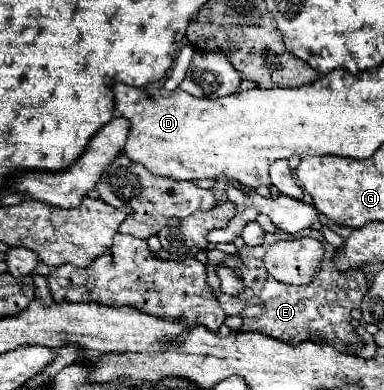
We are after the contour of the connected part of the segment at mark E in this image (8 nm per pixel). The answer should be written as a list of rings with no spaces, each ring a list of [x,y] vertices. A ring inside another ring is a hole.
[[[307,228],[293,234],[293,236],[283,234],[283,232],[279,232],[279,234],[266,233],[264,241],[265,244],[259,246],[259,248],[245,246],[243,250],[239,250],[239,254],[237,254],[239,262],[229,262],[229,256],[223,254],[221,250],[209,250],[207,252],[207,258],[209,258],[207,282],[217,292],[219,304],[225,310],[225,314],[227,316],[241,316],[245,306],[259,304],[259,306],[265,308],[265,314],[259,316],[259,318],[243,318],[243,330],[261,332],[265,336],[277,338],[277,340],[287,342],[287,344],[299,344],[299,342],[305,342],[305,340],[313,340],[313,342],[321,342],[321,344],[331,344],[333,348],[337,348],[341,352],[345,352],[347,346],[363,346],[361,338],[355,334],[355,330],[351,326],[351,310],[359,308],[359,302],[361,302],[363,294],[367,292],[367,278],[365,278],[365,274],[359,268],[349,270],[349,272],[335,270],[332,261],[335,248],[324,239],[320,230]],[[302,237],[312,237],[323,244],[325,254],[321,267],[313,281],[309,284],[303,286],[281,284],[265,270],[263,254],[265,254],[267,246],[271,243]],[[223,264],[233,268],[235,274],[243,280],[245,288],[241,290],[241,294],[229,296],[229,294],[221,294],[219,292],[217,266],[223,266]]]

